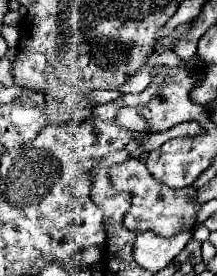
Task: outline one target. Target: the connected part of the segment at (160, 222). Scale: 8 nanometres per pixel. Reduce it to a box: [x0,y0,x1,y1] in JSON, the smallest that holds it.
[111,158,201,238]

